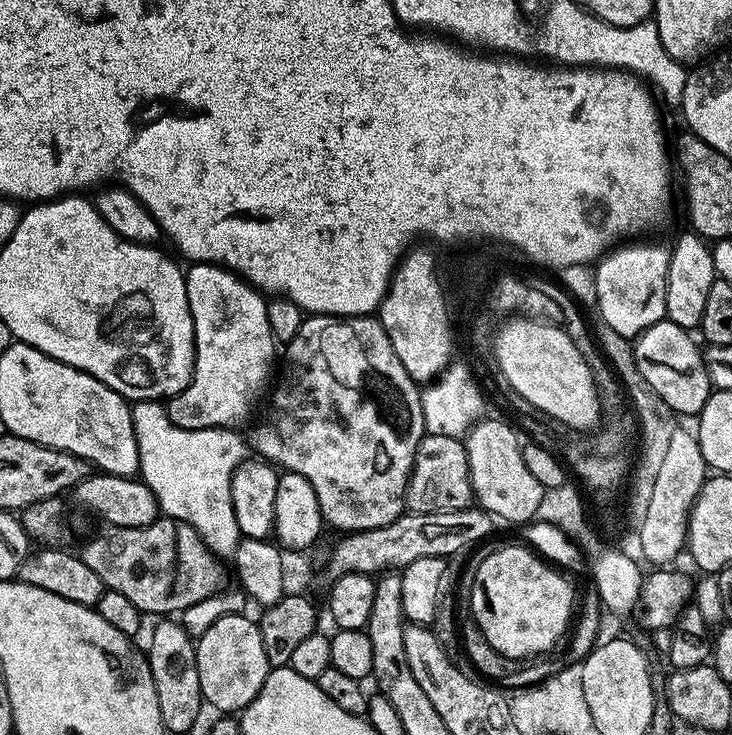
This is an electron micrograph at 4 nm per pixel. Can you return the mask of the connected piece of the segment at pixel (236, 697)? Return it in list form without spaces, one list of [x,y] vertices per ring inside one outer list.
[[[248,614],[223,616],[206,630],[206,634],[199,636],[195,645],[198,682],[204,704],[213,704],[220,712],[243,712],[245,706],[254,702],[258,690],[262,690],[262,682],[266,682],[270,671],[259,623],[251,620]]]

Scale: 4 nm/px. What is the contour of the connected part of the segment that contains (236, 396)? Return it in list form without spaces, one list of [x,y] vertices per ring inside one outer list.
[[[193,263],[187,269],[184,281],[186,282],[186,294],[188,295],[188,305],[190,314],[193,318],[198,318],[199,340],[196,346],[196,365],[192,371],[192,381],[186,390],[182,390],[177,396],[171,397],[167,401],[168,417],[174,426],[182,426],[186,430],[202,430],[203,428],[231,428],[235,429],[236,424],[240,424],[252,412],[252,403],[256,400],[256,395],[264,388],[264,383],[268,380],[268,375],[272,372],[272,359],[278,356],[278,341],[272,337],[270,322],[268,321],[268,306],[265,297],[257,289],[253,288],[243,276],[237,276],[236,273],[219,264],[201,264]]]

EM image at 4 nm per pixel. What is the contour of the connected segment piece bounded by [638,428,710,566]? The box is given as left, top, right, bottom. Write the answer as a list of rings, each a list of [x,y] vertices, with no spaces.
[[[688,428],[676,432],[676,436],[668,440],[668,452],[660,456],[660,476],[656,476],[656,488],[652,488],[652,500],[648,500],[648,516],[644,516],[644,546],[638,550],[640,556],[648,552],[649,565],[671,565],[671,560],[679,552],[685,551],[688,511],[691,510],[709,472],[708,463],[702,458],[695,435]]]

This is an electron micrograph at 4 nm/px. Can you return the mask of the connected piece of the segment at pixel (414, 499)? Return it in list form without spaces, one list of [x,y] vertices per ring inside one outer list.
[[[442,434],[423,436],[414,454],[412,473],[408,476],[407,507],[413,512],[449,512],[469,507],[473,500],[464,440]]]

